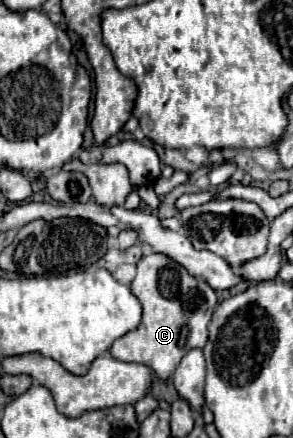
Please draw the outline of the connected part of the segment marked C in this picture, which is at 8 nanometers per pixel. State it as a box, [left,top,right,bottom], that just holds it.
[108,253,218,379]

